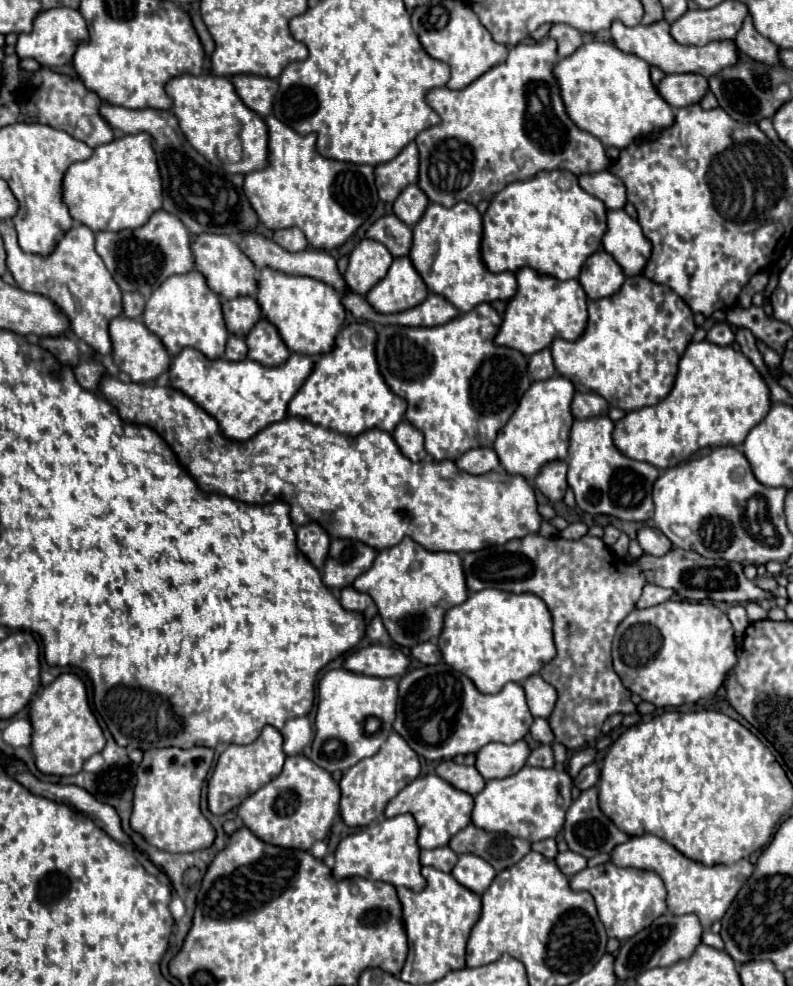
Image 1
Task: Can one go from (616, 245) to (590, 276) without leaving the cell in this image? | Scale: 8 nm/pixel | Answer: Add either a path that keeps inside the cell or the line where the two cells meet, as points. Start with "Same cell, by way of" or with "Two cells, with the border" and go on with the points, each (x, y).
Two cells, with the border (601, 249), (616, 259), (616, 262), (624, 269), (626, 276)

